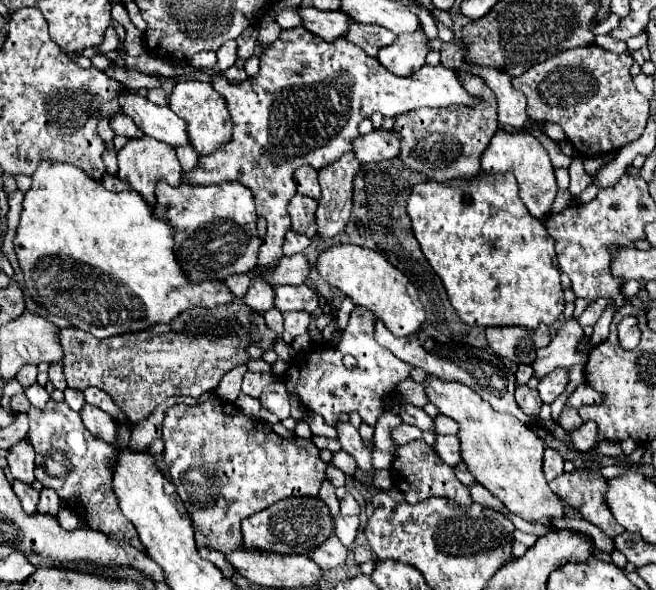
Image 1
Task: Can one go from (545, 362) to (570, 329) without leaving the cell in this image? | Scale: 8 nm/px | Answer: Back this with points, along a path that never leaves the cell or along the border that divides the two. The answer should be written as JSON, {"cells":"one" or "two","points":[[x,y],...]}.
{"cells":"one","points":[[549,361]]}

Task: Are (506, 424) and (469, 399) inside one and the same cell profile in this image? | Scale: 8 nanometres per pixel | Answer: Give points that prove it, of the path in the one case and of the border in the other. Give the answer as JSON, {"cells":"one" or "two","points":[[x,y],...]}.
{"cells":"one","points":[[487,420]]}

